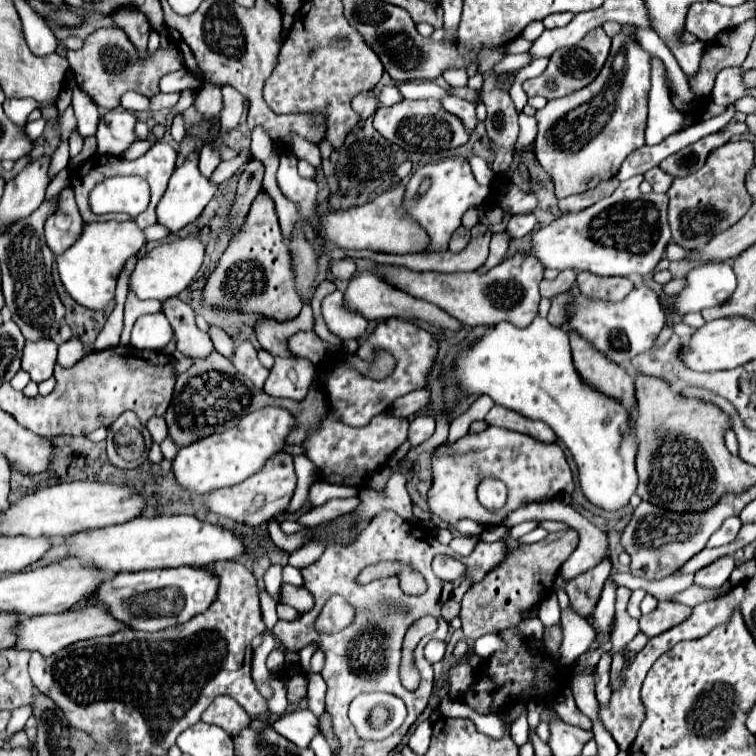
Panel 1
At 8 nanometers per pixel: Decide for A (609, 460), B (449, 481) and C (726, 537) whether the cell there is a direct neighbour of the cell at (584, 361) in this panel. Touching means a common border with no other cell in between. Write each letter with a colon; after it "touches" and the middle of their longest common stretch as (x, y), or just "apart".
A: touches (588, 382)
B: apart
C: apart

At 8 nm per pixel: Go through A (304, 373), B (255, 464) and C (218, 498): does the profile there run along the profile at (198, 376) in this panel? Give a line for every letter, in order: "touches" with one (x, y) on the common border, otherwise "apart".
A: touches (268, 394)
B: touches (232, 426)
C: apart

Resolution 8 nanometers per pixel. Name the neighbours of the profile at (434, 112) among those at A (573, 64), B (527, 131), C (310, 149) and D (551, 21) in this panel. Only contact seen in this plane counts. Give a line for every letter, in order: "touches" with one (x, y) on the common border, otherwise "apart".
A: apart
B: apart
C: apart
D: apart

